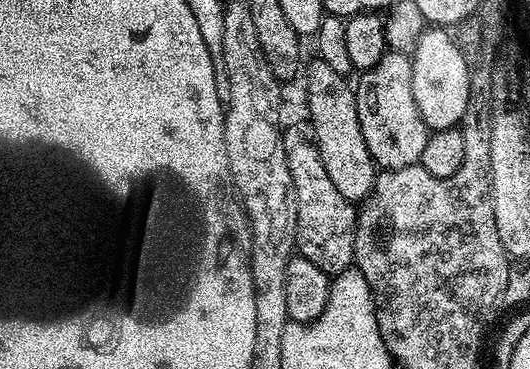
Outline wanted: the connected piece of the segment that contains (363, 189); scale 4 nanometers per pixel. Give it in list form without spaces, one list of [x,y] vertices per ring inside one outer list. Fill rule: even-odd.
[[[319,58],[308,61],[303,72],[308,104],[308,123],[313,123],[311,135],[317,144],[319,158],[331,177],[331,183],[343,198],[363,202],[368,198],[373,183],[377,180],[379,169],[369,159],[367,142],[363,142],[363,130],[359,126],[359,110],[355,88],[346,77],[339,75],[327,62]],[[309,66],[309,69],[308,69]]]

